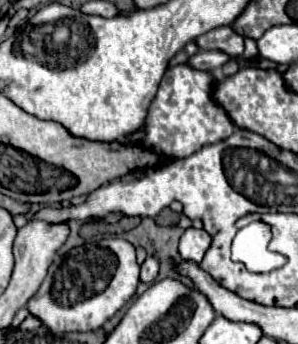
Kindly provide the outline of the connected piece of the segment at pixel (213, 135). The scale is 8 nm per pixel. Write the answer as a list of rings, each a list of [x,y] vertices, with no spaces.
[[[189,64],[167,68],[159,84],[159,92],[149,106],[149,116],[145,118],[147,136],[143,138],[143,144],[153,146],[167,158],[185,158],[201,150],[203,146],[229,138],[235,130],[235,124],[225,108],[213,98],[215,84],[217,80],[211,72],[195,70]]]

